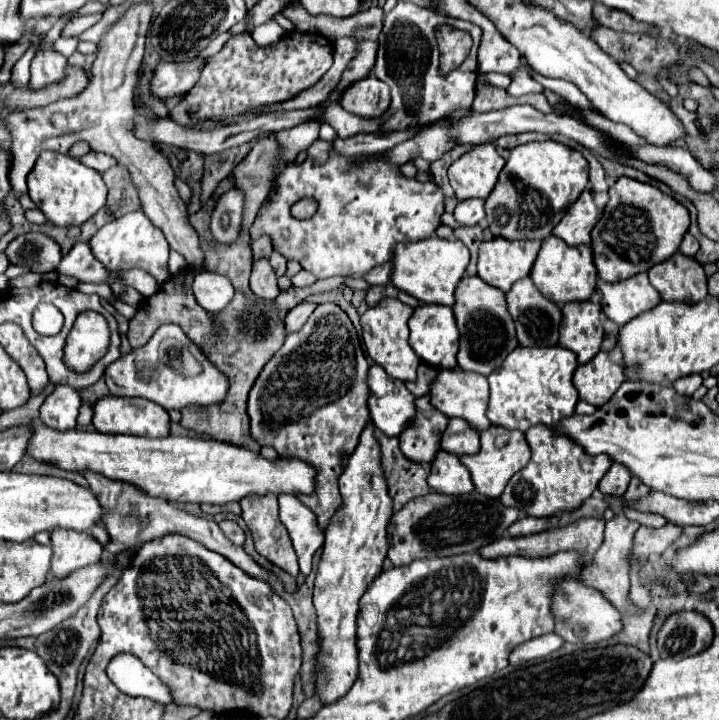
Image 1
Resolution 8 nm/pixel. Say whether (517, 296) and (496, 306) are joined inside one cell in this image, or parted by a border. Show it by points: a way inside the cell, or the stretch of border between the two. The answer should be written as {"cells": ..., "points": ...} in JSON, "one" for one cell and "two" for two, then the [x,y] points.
{"cells":"two","points":[[505,292],[507,308],[510,312],[510,315],[512,316],[515,325],[519,346]]}

